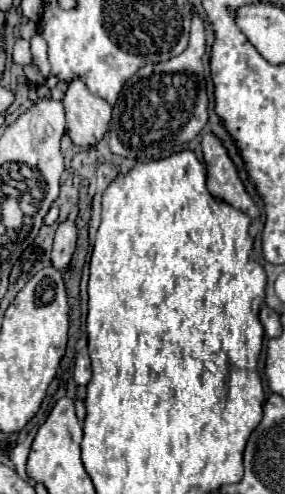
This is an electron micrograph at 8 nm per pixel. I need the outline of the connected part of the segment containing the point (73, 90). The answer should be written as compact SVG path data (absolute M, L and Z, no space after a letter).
M74 78L64 94L68 134L76 146L94 146L108 130L112 106L96 98L82 78Z

